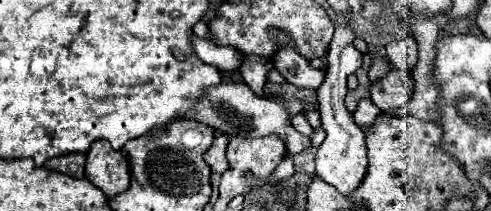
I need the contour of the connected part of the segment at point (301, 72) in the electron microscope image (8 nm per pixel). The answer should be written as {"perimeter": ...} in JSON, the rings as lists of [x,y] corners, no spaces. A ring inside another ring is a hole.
{"perimeter":[[[276,35],[276,41],[280,43],[280,51],[278,51],[278,55],[272,57],[274,67],[292,85],[296,85],[300,89],[312,89],[312,91],[316,91],[324,83],[324,73],[318,71],[318,69],[314,69],[314,67],[310,67],[310,63],[302,55],[296,55],[290,49],[288,35]]]}

